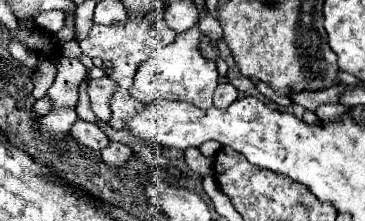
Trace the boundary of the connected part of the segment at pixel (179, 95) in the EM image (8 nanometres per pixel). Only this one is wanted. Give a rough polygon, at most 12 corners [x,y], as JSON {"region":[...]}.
{"region":[[188,28],[140,64],[128,90],[142,104],[210,108],[216,64]]}

